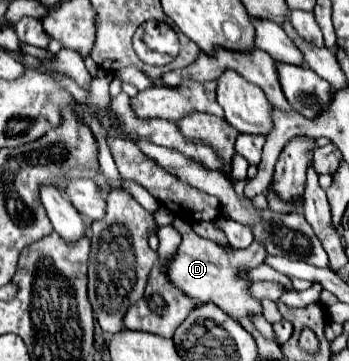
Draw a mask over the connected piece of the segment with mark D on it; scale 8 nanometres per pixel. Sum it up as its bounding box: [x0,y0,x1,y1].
[168,217,266,321]

